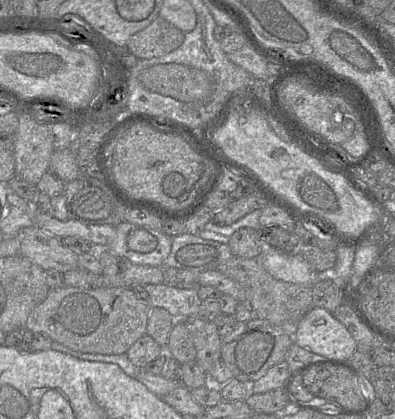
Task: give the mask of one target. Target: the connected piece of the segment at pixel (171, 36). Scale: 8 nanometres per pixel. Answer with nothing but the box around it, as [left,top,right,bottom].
[127,16,185,59]

